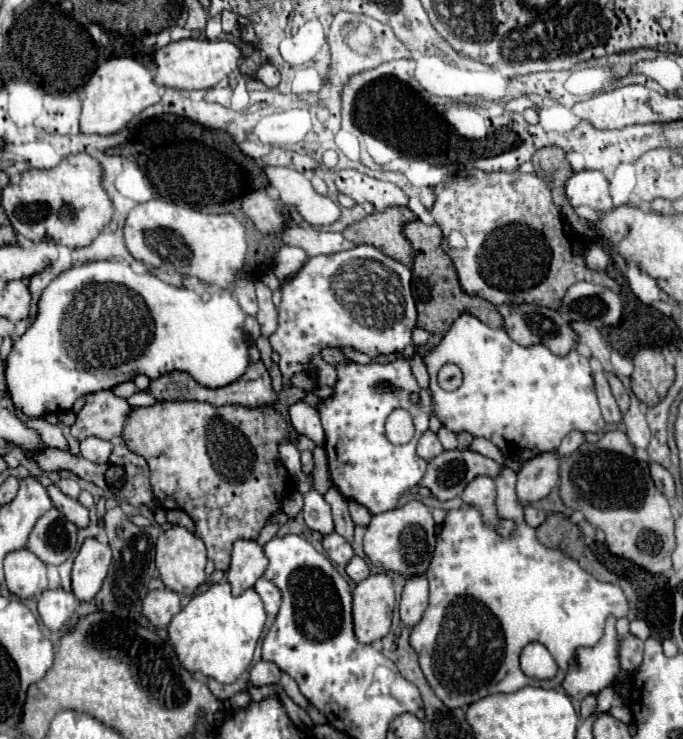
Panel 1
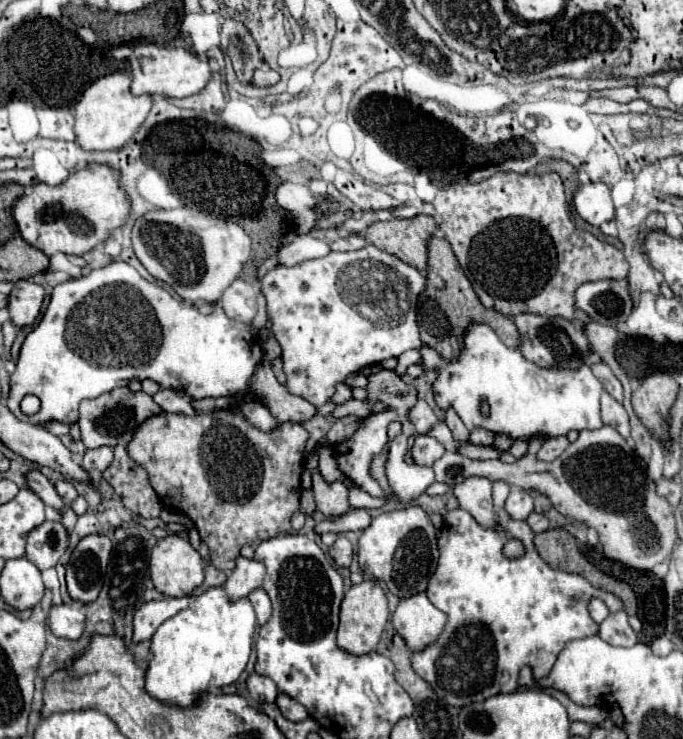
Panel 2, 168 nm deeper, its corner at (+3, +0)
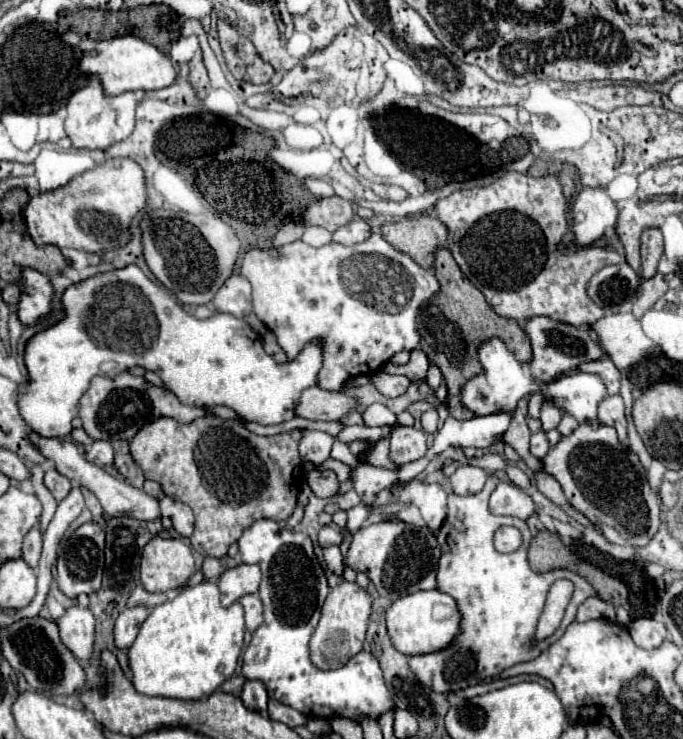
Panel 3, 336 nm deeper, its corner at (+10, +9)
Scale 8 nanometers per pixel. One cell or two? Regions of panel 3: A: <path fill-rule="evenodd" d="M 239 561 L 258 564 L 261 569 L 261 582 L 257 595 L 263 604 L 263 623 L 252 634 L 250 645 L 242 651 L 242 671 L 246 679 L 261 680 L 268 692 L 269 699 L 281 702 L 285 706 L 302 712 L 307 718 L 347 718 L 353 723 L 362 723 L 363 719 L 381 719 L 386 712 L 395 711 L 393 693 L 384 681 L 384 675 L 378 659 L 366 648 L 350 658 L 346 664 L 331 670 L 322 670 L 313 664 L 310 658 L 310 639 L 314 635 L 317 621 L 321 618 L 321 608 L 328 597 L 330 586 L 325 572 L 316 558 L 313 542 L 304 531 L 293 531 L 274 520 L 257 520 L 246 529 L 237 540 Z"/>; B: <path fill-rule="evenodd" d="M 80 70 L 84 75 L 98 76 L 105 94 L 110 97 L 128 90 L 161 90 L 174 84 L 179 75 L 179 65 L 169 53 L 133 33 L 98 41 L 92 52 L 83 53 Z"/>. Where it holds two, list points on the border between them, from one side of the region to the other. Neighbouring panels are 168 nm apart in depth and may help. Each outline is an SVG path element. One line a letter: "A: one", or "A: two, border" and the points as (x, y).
A: one
B: one

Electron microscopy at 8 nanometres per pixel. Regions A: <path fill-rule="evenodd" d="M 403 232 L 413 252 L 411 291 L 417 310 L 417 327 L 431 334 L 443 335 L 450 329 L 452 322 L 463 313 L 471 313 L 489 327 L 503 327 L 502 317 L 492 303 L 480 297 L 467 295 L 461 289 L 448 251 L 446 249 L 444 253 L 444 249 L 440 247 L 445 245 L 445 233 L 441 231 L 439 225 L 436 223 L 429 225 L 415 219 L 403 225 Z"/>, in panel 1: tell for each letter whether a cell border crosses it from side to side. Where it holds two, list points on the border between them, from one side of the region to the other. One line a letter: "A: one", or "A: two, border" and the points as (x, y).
A: one

